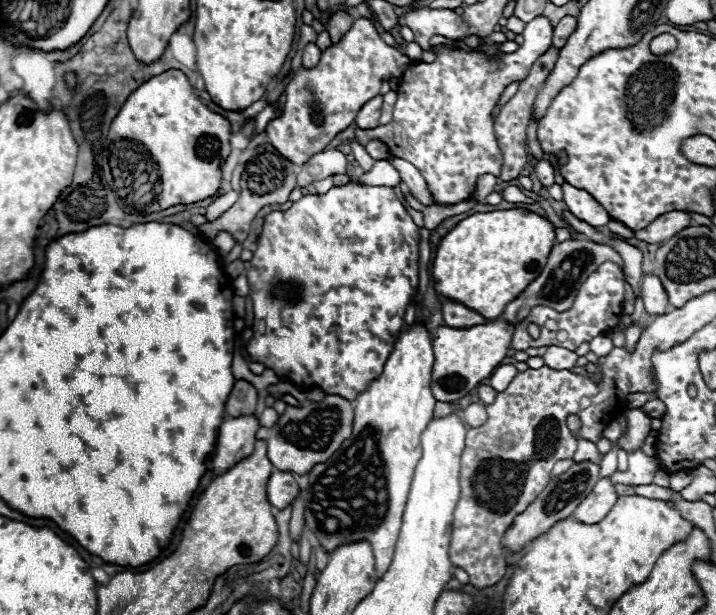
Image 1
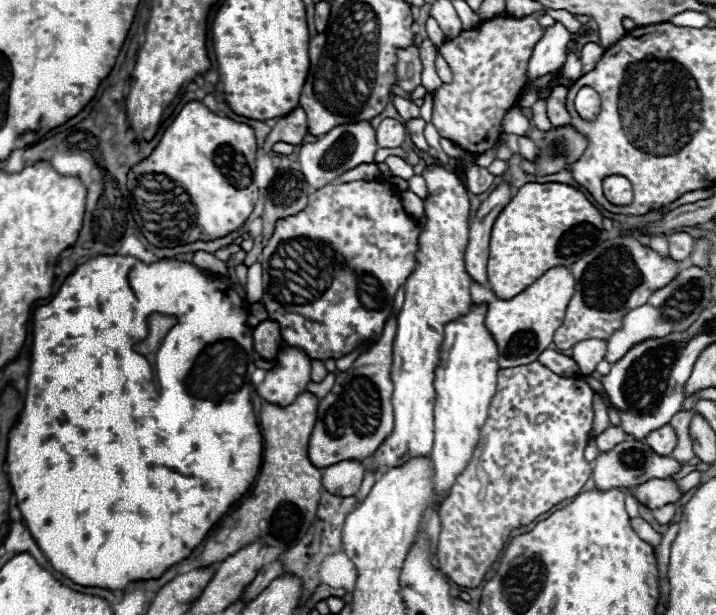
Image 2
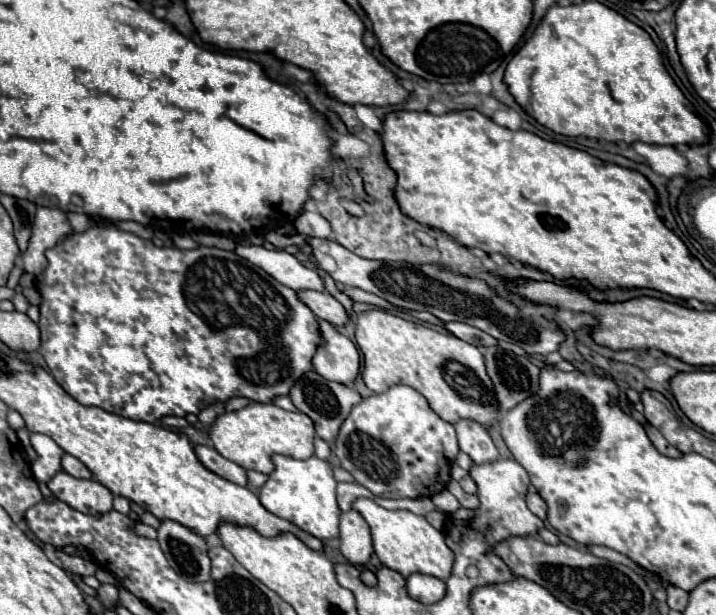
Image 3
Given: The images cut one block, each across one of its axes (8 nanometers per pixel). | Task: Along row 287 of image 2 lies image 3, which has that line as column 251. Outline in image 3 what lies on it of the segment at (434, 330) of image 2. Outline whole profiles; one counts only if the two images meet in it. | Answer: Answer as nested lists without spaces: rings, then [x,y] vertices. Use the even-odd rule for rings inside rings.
[[[248,404],[242,410],[226,412],[216,418],[210,428],[210,438],[214,448],[228,460],[236,462],[246,470],[258,470],[270,474],[274,470],[274,454],[284,454],[292,458],[314,456],[314,424],[302,412],[288,412],[274,404]]]

